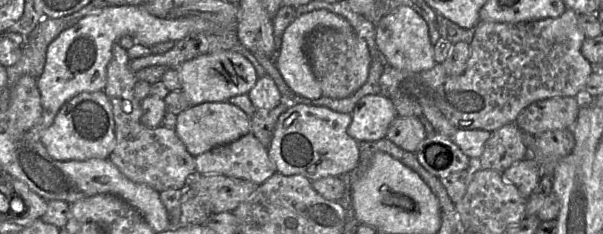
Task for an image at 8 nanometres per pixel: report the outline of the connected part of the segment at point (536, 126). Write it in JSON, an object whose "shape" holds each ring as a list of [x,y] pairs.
{"shape":[[[583,96],[552,97],[536,101],[517,117],[518,127],[533,136],[546,131],[572,128]]]}

